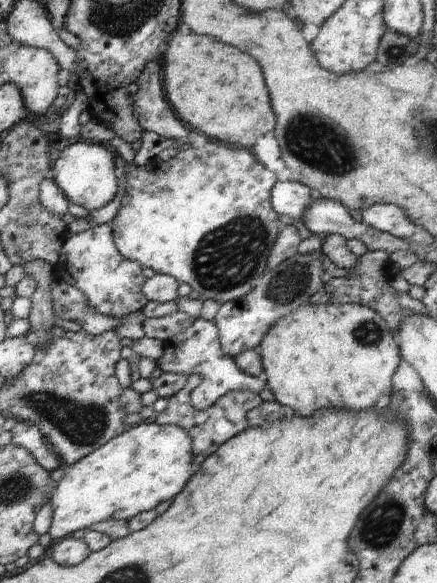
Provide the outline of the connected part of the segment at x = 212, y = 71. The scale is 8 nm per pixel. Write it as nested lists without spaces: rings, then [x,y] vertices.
[[[177,31],[163,64],[165,86],[170,103],[187,124],[190,123],[194,129],[206,133],[211,141],[253,150],[260,137],[276,131],[278,117],[272,107],[270,89],[266,85],[266,77],[264,77],[260,63],[252,55],[210,35],[200,35],[194,32],[183,35]]]

